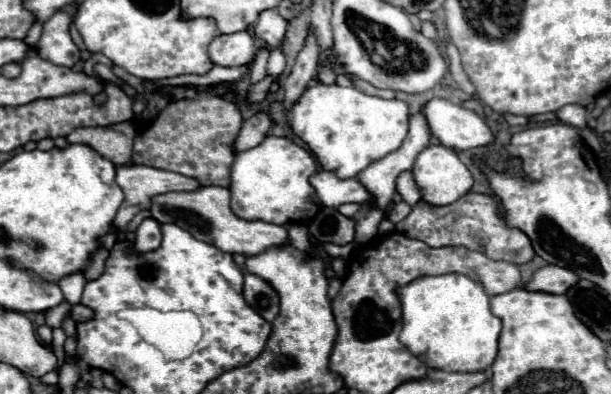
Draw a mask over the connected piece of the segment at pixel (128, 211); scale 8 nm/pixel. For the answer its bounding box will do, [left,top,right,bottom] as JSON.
[114,166,198,238]

